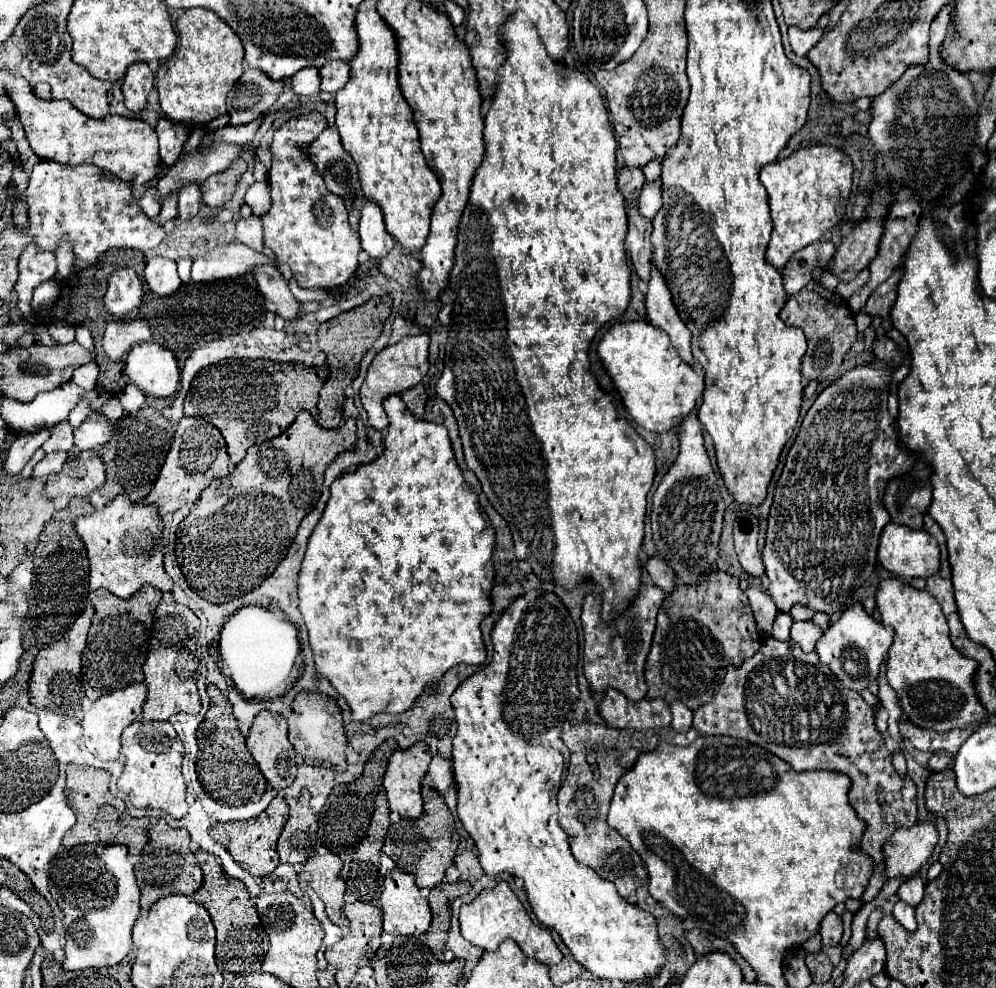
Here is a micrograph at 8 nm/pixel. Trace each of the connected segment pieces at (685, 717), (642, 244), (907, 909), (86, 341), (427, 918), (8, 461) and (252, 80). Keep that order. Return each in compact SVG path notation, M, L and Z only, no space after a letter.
M673 701L669 707L671 707L671 713L673 713L673 723L671 723L671 727L673 727L677 733L685 733L685 731L691 727L693 711L687 709L681 701Z
M637 201L629 203L627 209L627 217L629 217L629 231L625 237L625 249L631 257L631 263L639 275L639 279L649 279L651 273L651 221L643 219L637 211Z
M897 901L895 907L893 907L893 917L909 931L915 931L917 929L917 921L913 917L913 907L909 903L903 903L903 901Z
M77 325L77 337L75 337L85 349L89 349L89 351L93 351L93 337L91 337L91 333L89 333L89 329L85 327L85 325Z
M381 869L383 891L381 891L381 909L383 909L383 931L381 937L417 937L425 933L433 921L433 911L427 901L427 891L417 887L415 877L403 869Z
M37 431L37 433L27 433L27 435L19 435L13 445L7 451L5 457L5 471L9 475L21 473L23 465L31 459L31 455L47 441L49 431Z
M247 69L227 95L229 125L245 125L261 117L283 89L281 81L271 81L259 69Z

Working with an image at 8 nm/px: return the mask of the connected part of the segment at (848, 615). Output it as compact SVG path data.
M861 603L847 607L837 621L817 641L815 651L823 665L827 665L839 681L877 681L879 667L893 643L893 629L869 617Z

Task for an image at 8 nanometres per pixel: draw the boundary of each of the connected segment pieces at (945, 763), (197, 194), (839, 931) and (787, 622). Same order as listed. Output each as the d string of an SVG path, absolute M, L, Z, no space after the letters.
M935 753L931 759L929 759L929 763L927 763L927 767L931 769L931 771L943 771L943 769L947 769L951 765L951 759L947 757L947 755L943 755L943 753Z
M189 183L179 191L179 217L189 219L199 211L201 205L201 185Z
M835 911L827 913L827 917L823 917L819 935L823 937L823 945L837 945L841 941L841 937L843 937L843 921Z
M779 613L775 617L775 623L773 623L773 635L777 639L789 639L789 629L791 629L791 623L793 623L793 617L789 613Z

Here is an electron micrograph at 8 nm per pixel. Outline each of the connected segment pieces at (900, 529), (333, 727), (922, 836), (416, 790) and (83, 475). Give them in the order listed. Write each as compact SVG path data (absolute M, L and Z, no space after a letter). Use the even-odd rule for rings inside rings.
M887 523L885 529L883 529L883 533L881 533L881 539L879 539L877 559L895 577L901 577L901 579L929 577L929 575L937 573L937 569L939 569L939 547L937 547L935 537L931 537L923 529L915 531L915 529L907 529L905 525Z
M301 691L291 703L291 715L287 723L289 723L289 741L307 765L325 765L325 767L335 767L339 771L345 771L347 737L343 729L341 709L331 697L315 691Z
M931 823L899 829L883 845L887 879L909 879L921 871L937 845L937 831Z
M417 743L405 751L395 751L389 757L387 771L383 775L383 787L387 793L387 801L391 811L397 811L401 817L411 817L417 819L423 811L423 801L421 801L421 779L427 773L431 761L431 753L427 751L425 743Z
M75 451L63 465L59 473L49 475L45 483L45 493L49 499L67 497L87 497L91 491L105 483L105 465L95 451Z

